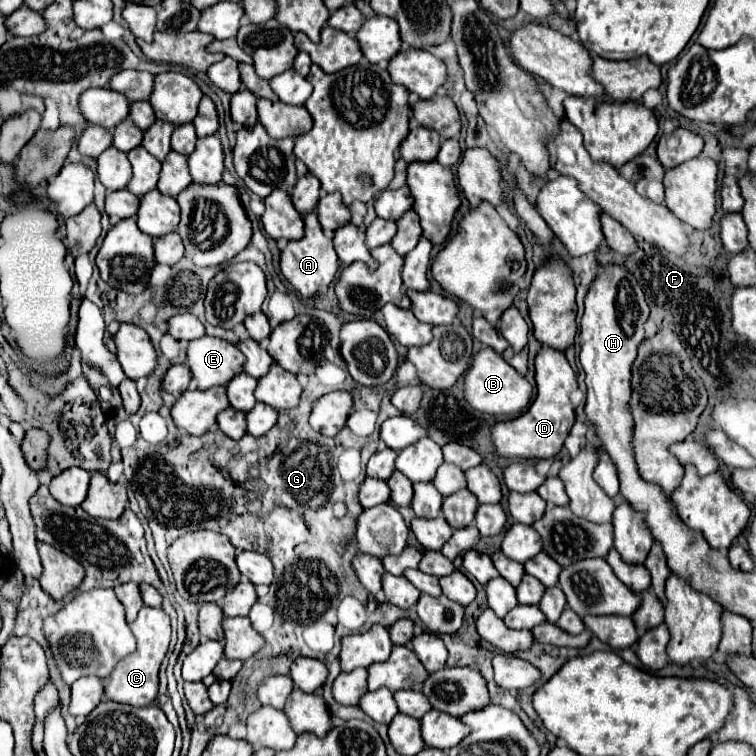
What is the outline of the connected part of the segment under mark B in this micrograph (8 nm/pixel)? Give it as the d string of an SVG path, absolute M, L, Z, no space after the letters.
M483 347L473 357L473 365L465 373L463 387L467 403L471 403L471 407L475 407L477 411L489 415L517 415L529 405L533 393L531 383L523 375L519 375L499 353L491 351L491 347Z

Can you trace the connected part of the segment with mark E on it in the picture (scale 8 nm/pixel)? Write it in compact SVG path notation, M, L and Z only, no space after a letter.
M205 335L189 343L187 365L197 389L211 389L229 383L243 371L243 353L225 339Z

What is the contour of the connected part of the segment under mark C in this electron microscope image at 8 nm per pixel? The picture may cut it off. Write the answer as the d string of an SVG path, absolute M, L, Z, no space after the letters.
M143 607L139 611L137 619L131 623L131 631L137 639L137 649L131 655L127 655L125 659L121 659L117 663L117 667L113 669L113 673L109 675L109 681L105 683L105 697L115 701L115 703L143 707L143 705L151 705L157 697L157 689L159 689L157 675L159 675L159 667L161 667L161 661L167 653L169 639L171 639L169 615L163 609Z

